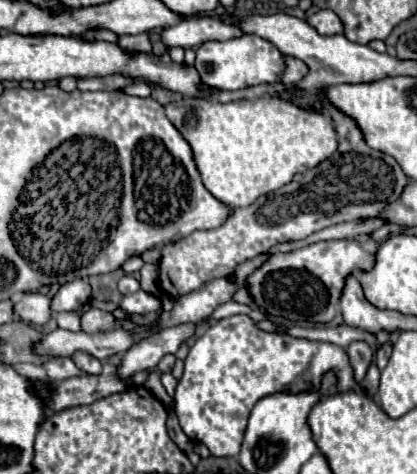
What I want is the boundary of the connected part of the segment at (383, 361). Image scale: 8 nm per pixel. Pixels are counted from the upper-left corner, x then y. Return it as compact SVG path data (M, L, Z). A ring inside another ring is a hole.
M388 341L383 346L381 346L377 351L376 365L379 368L379 370L383 370L386 367L388 359L392 353L392 350L393 350L393 345L391 341Z

